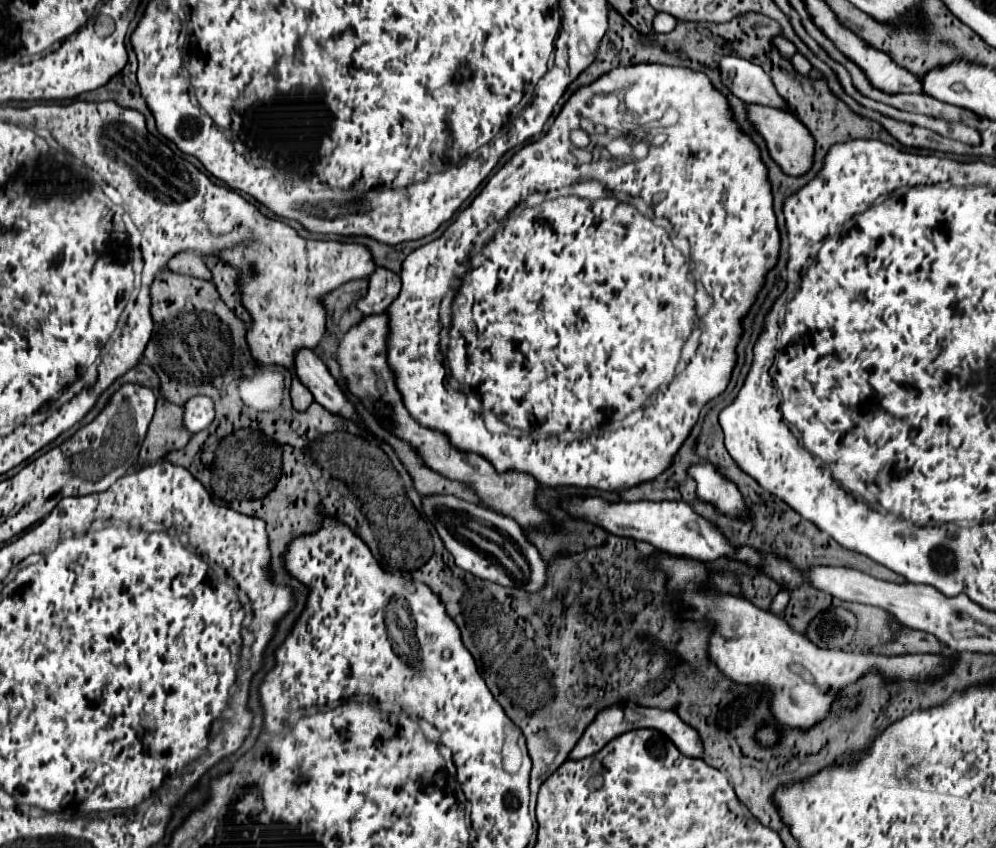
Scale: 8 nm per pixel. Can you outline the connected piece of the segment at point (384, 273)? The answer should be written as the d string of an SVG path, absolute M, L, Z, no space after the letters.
M379 266L373 276L369 278L369 292L363 300L357 302L357 308L363 314L385 314L391 306L391 302L397 298L401 290L399 276L383 266Z

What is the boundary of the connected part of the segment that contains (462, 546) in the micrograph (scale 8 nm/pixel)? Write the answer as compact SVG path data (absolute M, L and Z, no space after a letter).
M425 496L423 510L435 524L447 550L453 554L455 564L465 572L509 588L523 588L529 592L543 588L543 582L547 580L547 564L513 518L463 502L455 496Z

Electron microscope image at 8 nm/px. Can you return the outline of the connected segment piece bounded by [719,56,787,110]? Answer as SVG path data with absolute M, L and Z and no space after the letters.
M721 56L719 58L721 82L741 98L743 102L775 106L787 110L785 100L777 94L769 76L753 62L739 56Z

